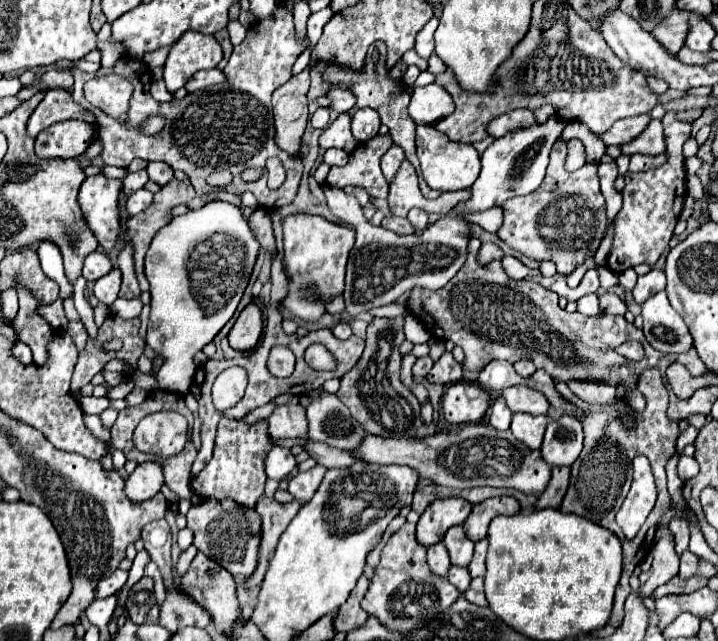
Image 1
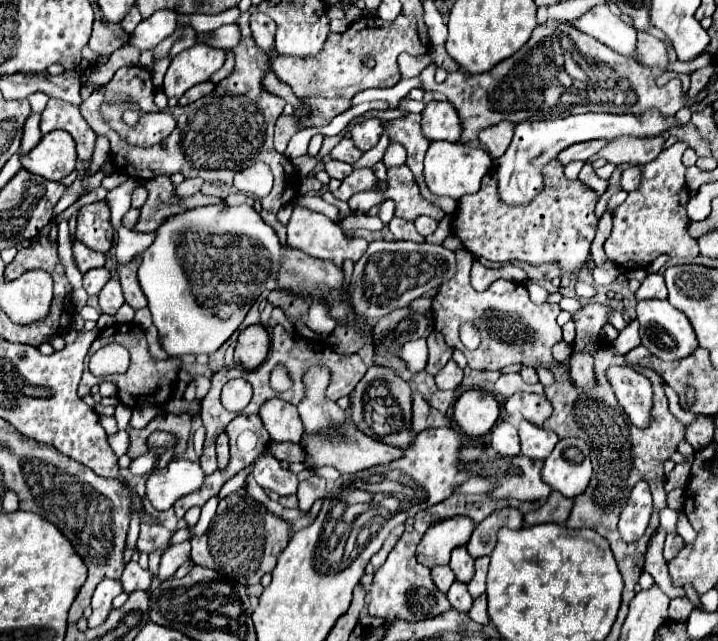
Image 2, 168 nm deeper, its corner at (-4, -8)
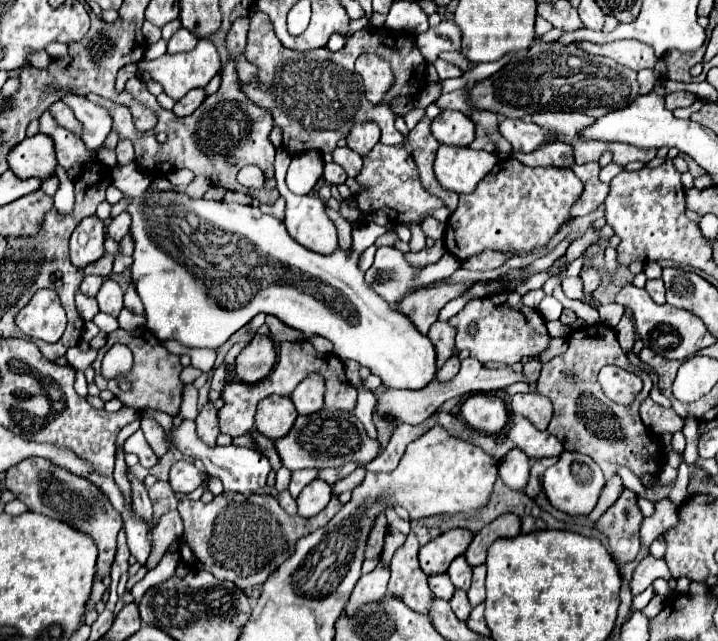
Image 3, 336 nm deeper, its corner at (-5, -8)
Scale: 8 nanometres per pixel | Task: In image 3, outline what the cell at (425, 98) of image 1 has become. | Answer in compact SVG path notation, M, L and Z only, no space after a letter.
M442 110L432 120L432 132L440 144L450 146L468 146L474 140L472 120L458 110Z

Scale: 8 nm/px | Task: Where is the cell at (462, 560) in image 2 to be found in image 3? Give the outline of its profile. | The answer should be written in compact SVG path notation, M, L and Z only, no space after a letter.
M458 556L452 560L450 568L448 568L448 576L452 580L452 584L456 588L468 590L470 588L470 580L472 580L472 566L466 562L464 556Z

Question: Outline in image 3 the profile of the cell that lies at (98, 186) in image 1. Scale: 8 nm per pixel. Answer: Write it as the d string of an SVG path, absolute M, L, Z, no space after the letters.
M88 216L78 224L70 238L70 260L76 268L96 262L104 254L104 222L98 216Z

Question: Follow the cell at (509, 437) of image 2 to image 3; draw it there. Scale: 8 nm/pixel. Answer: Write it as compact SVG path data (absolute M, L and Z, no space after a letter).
M512 448L506 456L502 456L498 464L500 478L512 488L512 490L522 490L528 482L528 472L530 472L530 460L520 448Z

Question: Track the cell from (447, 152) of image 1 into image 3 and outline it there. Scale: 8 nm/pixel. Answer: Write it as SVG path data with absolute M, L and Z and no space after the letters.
M440 146L434 160L434 174L442 188L456 194L470 194L498 162L496 154L468 146Z

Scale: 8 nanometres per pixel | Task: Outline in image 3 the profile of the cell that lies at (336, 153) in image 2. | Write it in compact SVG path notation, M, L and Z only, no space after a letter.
M348 146L336 148L332 152L332 156L334 156L334 162L340 164L348 176L358 176L358 172L362 170L362 156L356 154L354 150L350 150Z

